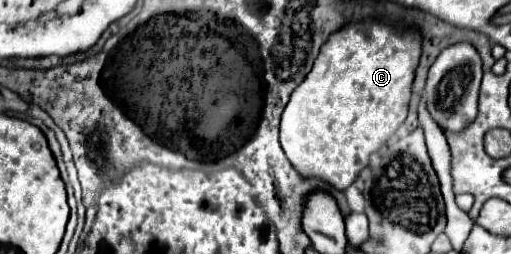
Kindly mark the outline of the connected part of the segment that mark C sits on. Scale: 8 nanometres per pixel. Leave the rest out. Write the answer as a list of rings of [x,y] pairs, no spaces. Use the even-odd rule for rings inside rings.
[[[363,19],[329,35],[313,63],[313,69],[291,93],[291,99],[281,115],[281,147],[303,177],[319,177],[345,191],[359,171],[367,167],[369,155],[379,151],[379,147],[407,117],[411,85],[421,57],[421,41],[423,35],[413,31],[413,27],[395,29],[379,19]]]

